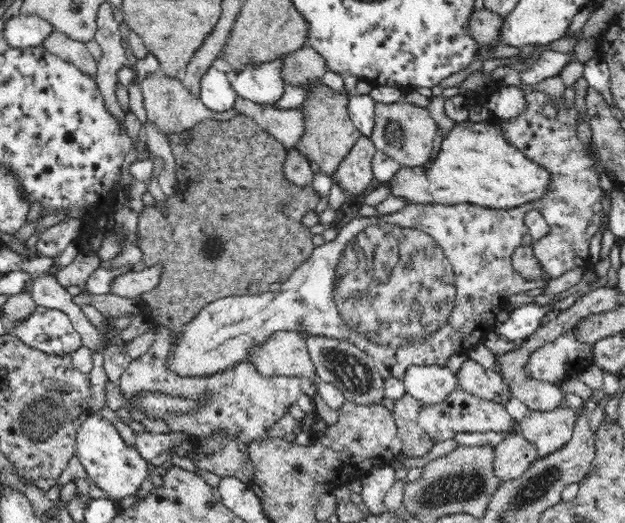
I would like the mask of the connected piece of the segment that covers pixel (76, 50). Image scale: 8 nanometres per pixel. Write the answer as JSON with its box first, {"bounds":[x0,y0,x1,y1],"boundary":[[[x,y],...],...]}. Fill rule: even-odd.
{"bounds":[42,32,98,78],"boundary":[[[52,32],[44,44],[42,44],[48,52],[56,54],[58,58],[64,58],[64,62],[72,62],[72,66],[76,66],[80,72],[96,78],[98,74],[98,64],[94,62],[92,54],[88,52],[84,42],[76,42],[72,40],[68,34],[64,32]]]}

